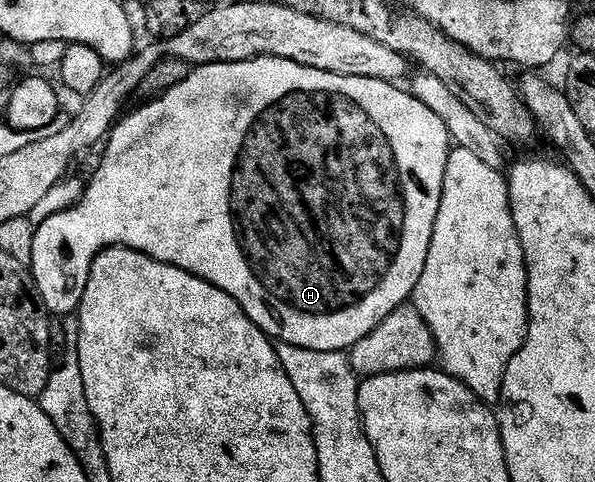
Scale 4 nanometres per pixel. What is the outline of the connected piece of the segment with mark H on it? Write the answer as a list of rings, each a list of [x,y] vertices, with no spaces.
[[[270,55],[259,57],[258,59],[239,61],[238,63],[208,63],[206,67],[193,67],[189,72],[189,76],[179,85],[175,85],[175,89],[171,89],[165,95],[160,95],[155,100],[142,102],[140,104],[142,107],[138,111],[131,112],[130,115],[122,114],[117,122],[113,124],[107,136],[107,142],[103,147],[105,156],[102,157],[101,164],[98,165],[97,172],[93,175],[93,180],[87,183],[84,188],[80,201],[66,211],[55,213],[47,221],[36,224],[37,232],[33,242],[31,270],[35,285],[45,303],[46,311],[53,317],[69,315],[72,311],[74,314],[80,308],[81,298],[84,297],[87,289],[91,265],[98,253],[106,251],[108,247],[129,247],[132,251],[138,251],[155,261],[183,269],[187,273],[191,273],[195,277],[199,277],[203,281],[223,289],[223,293],[227,293],[231,297],[235,297],[235,301],[239,301],[243,313],[247,313],[247,317],[251,317],[251,321],[258,329],[264,331],[270,339],[277,343],[295,345],[299,349],[348,352],[359,341],[363,341],[363,337],[371,334],[387,316],[395,313],[395,309],[406,306],[412,300],[415,285],[419,285],[419,277],[423,277],[423,269],[427,265],[427,253],[431,249],[431,237],[435,233],[435,221],[439,217],[439,205],[443,197],[443,177],[445,176],[451,150],[451,140],[447,133],[447,125],[443,125],[443,121],[439,121],[439,117],[435,113],[431,113],[431,109],[427,109],[427,105],[423,105],[423,101],[416,99],[408,90],[400,91],[397,87],[400,86],[383,79],[343,77],[335,73],[323,73],[323,69],[311,69],[307,65],[299,65],[295,61],[287,61]]]

